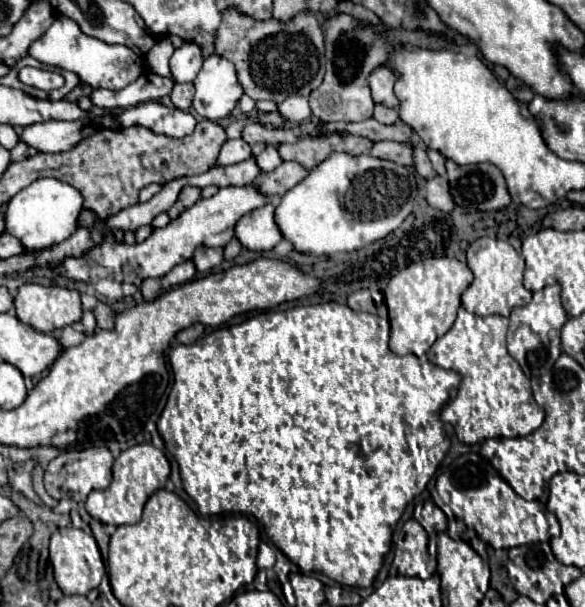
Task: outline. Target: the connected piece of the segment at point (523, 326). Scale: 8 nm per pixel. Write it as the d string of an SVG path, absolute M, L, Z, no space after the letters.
M559 285L543 287L541 291L533 293L531 303L527 303L523 307L515 307L511 311L507 349L509 349L509 355L521 365L521 369L527 377L541 377L559 359L559 355L561 355L559 331L565 325L565 321L567 321L567 313L561 305L561 287Z

